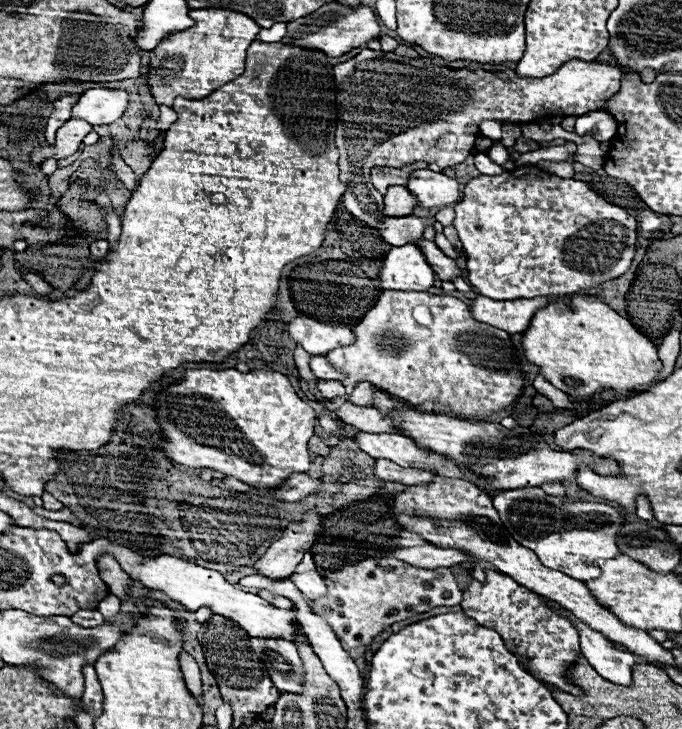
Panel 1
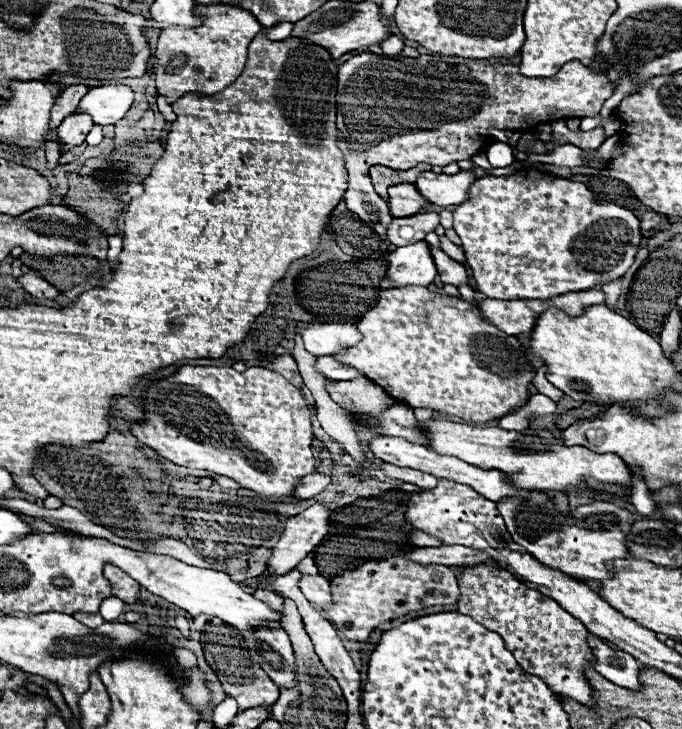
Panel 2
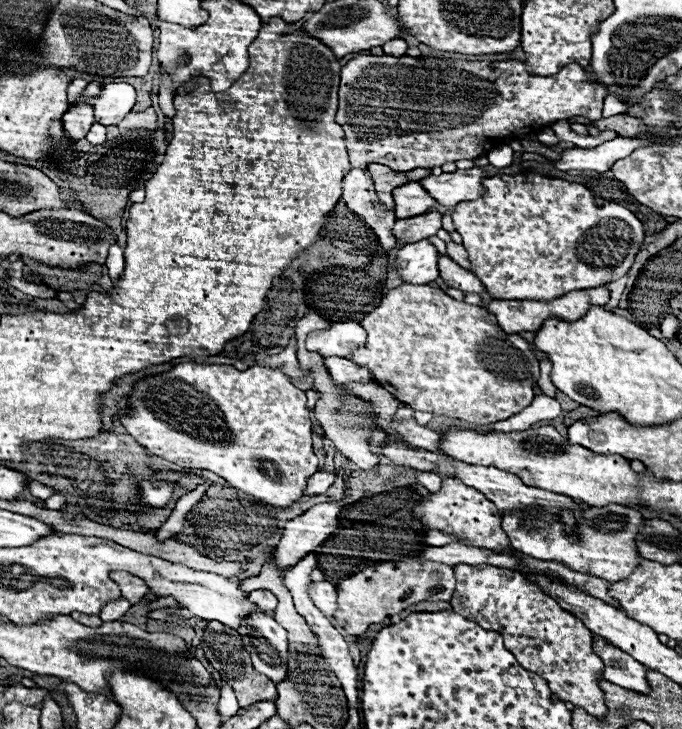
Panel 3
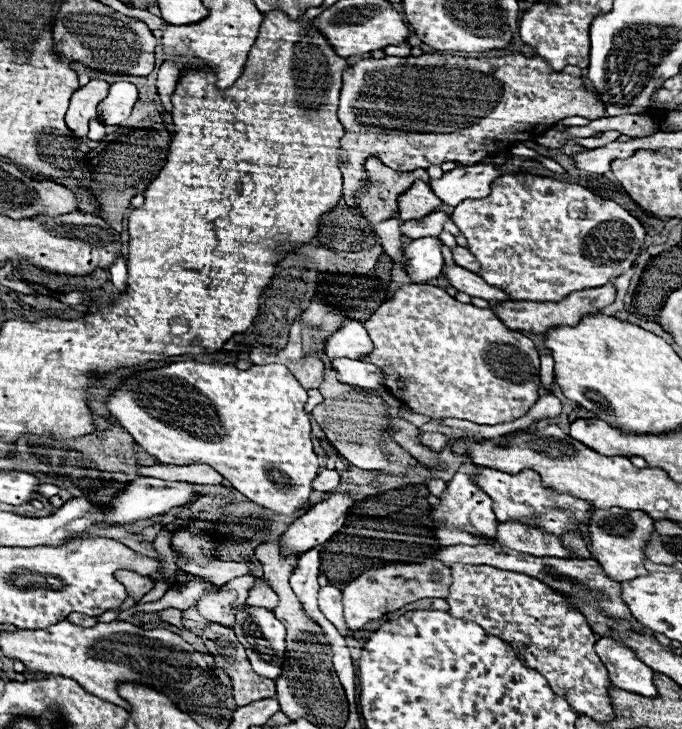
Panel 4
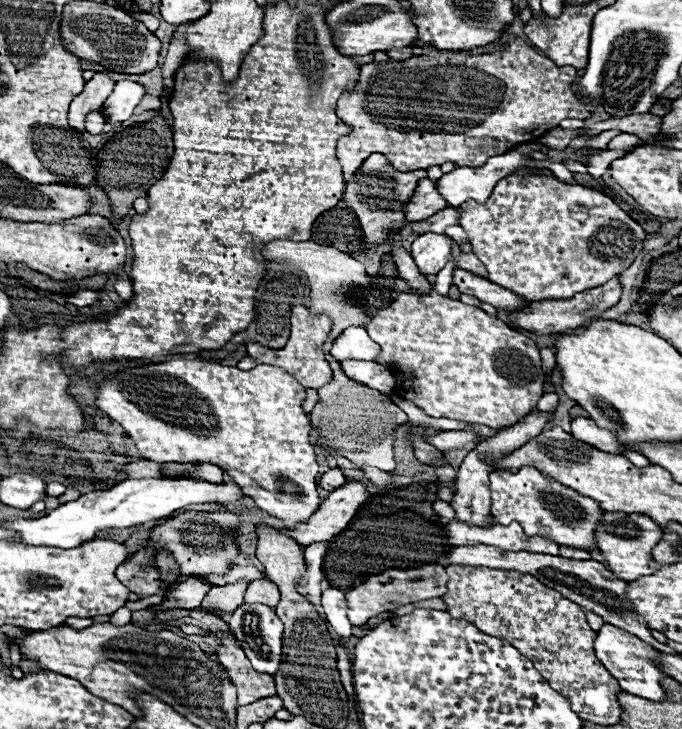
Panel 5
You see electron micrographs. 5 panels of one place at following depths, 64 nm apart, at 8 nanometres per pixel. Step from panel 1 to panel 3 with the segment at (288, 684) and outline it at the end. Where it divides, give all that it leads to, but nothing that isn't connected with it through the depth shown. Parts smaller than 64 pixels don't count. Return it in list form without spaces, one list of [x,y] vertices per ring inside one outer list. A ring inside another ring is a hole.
[[[252,614],[252,616],[248,616],[248,620],[244,620],[244,624],[238,628],[238,632],[242,636],[242,642],[244,642],[246,650],[252,656],[254,668],[260,674],[266,674],[276,684],[286,680],[286,676],[288,676],[288,660],[290,660],[286,630],[268,614]]]

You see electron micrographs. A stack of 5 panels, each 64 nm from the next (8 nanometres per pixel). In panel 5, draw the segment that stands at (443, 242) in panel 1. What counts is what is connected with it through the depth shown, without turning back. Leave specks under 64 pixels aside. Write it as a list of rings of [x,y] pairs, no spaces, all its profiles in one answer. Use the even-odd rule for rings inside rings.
[[[460,252],[460,256],[458,256],[458,264],[456,264],[458,268],[462,268],[462,270],[468,270],[468,272],[472,272],[472,274],[476,274],[476,276],[482,276],[482,278],[486,278],[486,268],[480,264],[480,260],[472,254],[472,252]]]

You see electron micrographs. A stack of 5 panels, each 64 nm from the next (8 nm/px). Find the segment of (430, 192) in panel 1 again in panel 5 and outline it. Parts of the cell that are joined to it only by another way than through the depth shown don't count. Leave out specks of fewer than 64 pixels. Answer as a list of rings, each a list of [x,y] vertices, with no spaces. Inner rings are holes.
[[[522,144],[518,150],[508,150],[506,154],[492,156],[484,166],[476,166],[476,168],[462,168],[460,166],[460,168],[454,168],[452,172],[448,172],[440,180],[436,180],[436,188],[442,194],[442,198],[454,208],[458,208],[462,202],[466,202],[470,198],[482,204],[484,200],[488,200],[488,196],[492,194],[498,180],[502,180],[504,176],[510,176],[512,172],[516,172],[518,168],[524,168],[530,162],[530,156],[524,154],[524,152],[530,152],[530,150],[544,150],[544,146],[540,146],[540,144]]]

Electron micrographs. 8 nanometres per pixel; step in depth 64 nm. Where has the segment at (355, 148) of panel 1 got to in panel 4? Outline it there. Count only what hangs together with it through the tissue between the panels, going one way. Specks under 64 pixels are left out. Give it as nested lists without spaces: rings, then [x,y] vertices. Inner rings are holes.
[[[422,54],[418,58],[414,56],[406,56],[406,58],[396,58],[396,56],[384,56],[380,60],[376,58],[362,58],[356,64],[352,64],[346,72],[344,72],[344,82],[342,82],[342,92],[340,92],[340,108],[338,108],[338,120],[342,122],[346,134],[340,140],[342,150],[346,152],[346,160],[348,166],[342,166],[342,174],[344,174],[344,200],[348,206],[358,208],[356,206],[356,192],[362,192],[364,182],[368,180],[366,172],[364,172],[364,162],[368,158],[378,158],[382,160],[386,166],[390,166],[392,170],[418,170],[418,168],[428,168],[432,164],[444,164],[444,162],[460,162],[464,166],[474,166],[478,162],[482,162],[486,156],[492,156],[494,152],[502,152],[504,148],[510,148],[514,142],[524,142],[530,138],[522,138],[522,136],[540,136],[542,132],[546,132],[550,126],[554,126],[556,122],[570,118],[570,116],[584,116],[588,120],[598,120],[604,116],[604,102],[600,100],[600,94],[586,88],[586,82],[582,78],[582,70],[578,66],[566,66],[560,72],[552,72],[552,70],[542,70],[542,60],[538,56],[522,56],[522,54],[510,54],[504,58],[460,58],[460,56],[444,56],[444,54]],[[390,218],[390,220],[384,220],[384,222],[378,222],[378,224],[372,224],[374,232],[380,236],[380,242],[382,242],[382,248],[384,252],[400,262],[404,266],[404,254],[402,254],[402,244],[400,244],[400,230],[398,230],[398,224],[400,220],[398,218]]]

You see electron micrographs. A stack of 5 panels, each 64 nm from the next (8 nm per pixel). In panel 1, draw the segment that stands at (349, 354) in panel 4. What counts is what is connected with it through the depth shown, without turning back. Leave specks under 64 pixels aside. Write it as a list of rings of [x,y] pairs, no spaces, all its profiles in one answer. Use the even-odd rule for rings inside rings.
[[[294,318],[288,324],[288,330],[292,342],[300,344],[312,356],[320,356],[338,346],[348,346],[354,342],[350,328],[322,324],[312,318]]]

